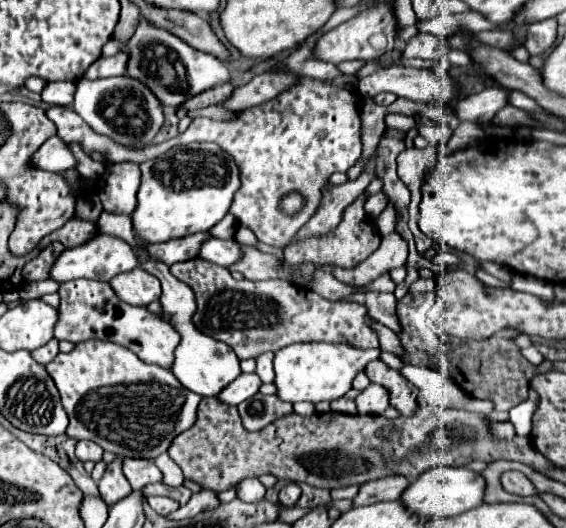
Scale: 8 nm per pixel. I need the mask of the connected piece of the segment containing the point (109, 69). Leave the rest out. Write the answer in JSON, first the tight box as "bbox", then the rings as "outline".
{"bbox":[85,53,127,79],"outline":[[[117,53],[113,57],[99,57],[85,73],[87,79],[101,79],[101,77],[113,77],[123,75],[127,63],[127,53]]]}

